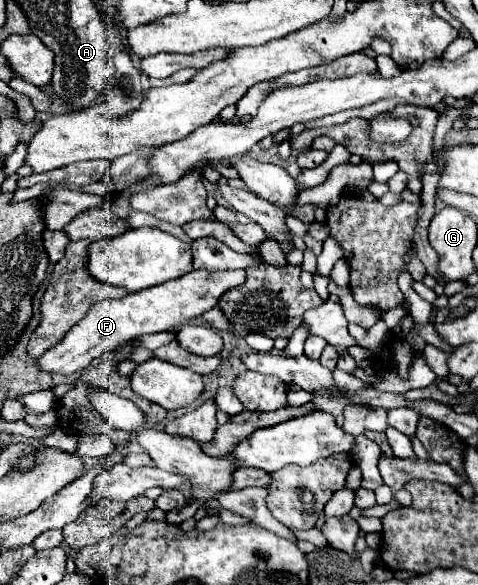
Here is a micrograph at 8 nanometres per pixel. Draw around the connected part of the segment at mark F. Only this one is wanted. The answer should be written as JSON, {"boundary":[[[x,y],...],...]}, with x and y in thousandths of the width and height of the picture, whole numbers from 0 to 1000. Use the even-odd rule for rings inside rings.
{"boundary":[[[404,462],[379,475],[354,479],[345,485],[266,503],[253,513],[220,513],[199,520],[186,537],[157,554],[136,578],[98,598],[77,619],[86,632],[107,636],[107,639],[157,639],[174,636],[178,629],[190,626],[190,619],[220,605],[232,595],[253,591],[257,585],[270,585],[278,578],[291,578],[299,571],[324,571],[324,568],[345,568],[362,564],[370,557],[383,557],[387,550],[416,544],[421,533],[433,533],[454,523],[458,506],[467,499],[496,492],[513,479],[513,462]]]}

